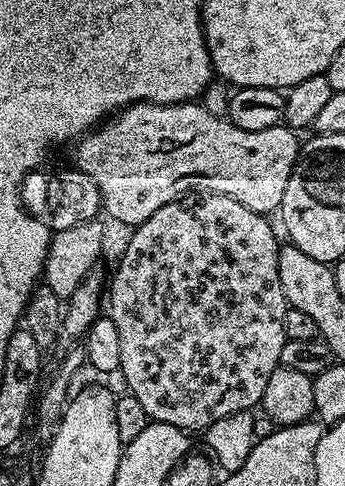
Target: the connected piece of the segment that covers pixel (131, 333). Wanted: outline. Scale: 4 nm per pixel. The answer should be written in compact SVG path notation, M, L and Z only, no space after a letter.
M194 193L192 196L176 198L171 204L163 204L151 220L132 231L129 243L121 254L121 263L113 274L113 287L107 290L107 317L115 320L115 329L119 332L119 364L120 377L125 377L124 389L143 404L143 412L149 419L163 424L174 425L186 432L204 432L217 420L230 416L240 410L253 410L258 405L267 388L267 380L271 380L271 372L281 365L281 353L285 337L285 312L287 303L283 296L283 284L279 284L279 249L278 235L273 233L273 226L268 217L251 212L239 200L222 194Z

